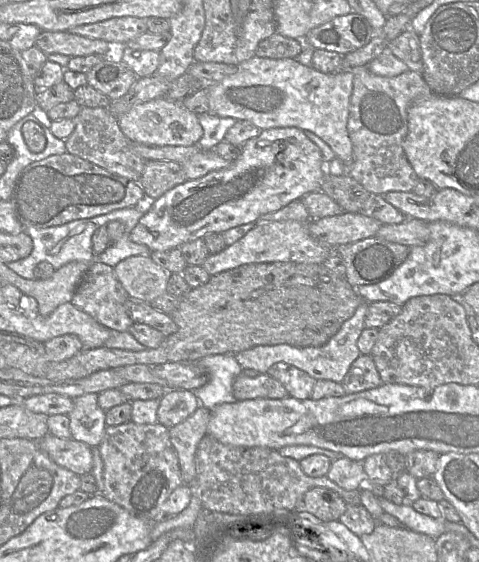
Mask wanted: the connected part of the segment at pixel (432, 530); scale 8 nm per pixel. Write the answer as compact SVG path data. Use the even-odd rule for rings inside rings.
M377 497L378 503L385 513L397 518L404 527L414 532L428 535L437 539L445 533L444 517L432 518L418 513L409 504L396 505L388 501L385 497Z

